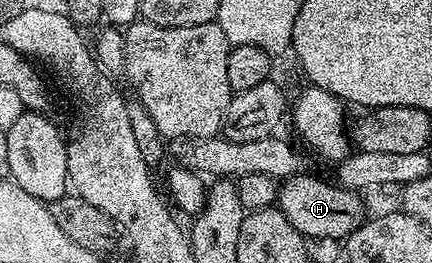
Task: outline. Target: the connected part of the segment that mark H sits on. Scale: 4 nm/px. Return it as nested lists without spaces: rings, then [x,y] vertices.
[[[286,176],[279,181],[280,193],[276,195],[276,204],[280,213],[309,241],[336,240],[343,242],[352,232],[358,230],[366,221],[364,200],[359,191],[341,188],[339,183],[327,184],[316,176]]]

